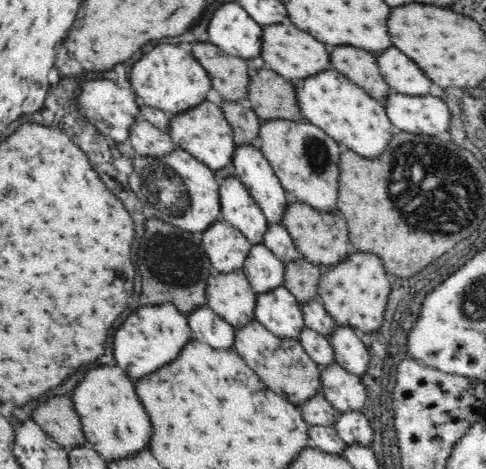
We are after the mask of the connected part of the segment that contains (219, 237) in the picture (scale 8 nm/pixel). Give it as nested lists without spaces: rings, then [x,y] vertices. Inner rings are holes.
[[[218,220],[202,233],[202,246],[218,272],[241,270],[253,244],[231,224]]]

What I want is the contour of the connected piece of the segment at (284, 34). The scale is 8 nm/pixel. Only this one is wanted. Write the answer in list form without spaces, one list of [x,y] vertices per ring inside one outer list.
[[[274,24],[262,26],[261,56],[265,67],[288,79],[290,82],[314,76],[330,68],[330,58],[322,42],[314,40],[308,32],[298,30],[292,24]]]

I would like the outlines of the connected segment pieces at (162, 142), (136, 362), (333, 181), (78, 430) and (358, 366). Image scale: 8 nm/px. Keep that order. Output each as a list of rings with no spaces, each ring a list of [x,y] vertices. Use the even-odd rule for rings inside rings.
[[[144,118],[134,120],[126,141],[135,154],[142,156],[166,156],[176,149],[167,132],[156,128]]]
[[[172,304],[144,306],[132,312],[114,332],[114,358],[130,378],[142,378],[144,374],[150,374],[160,366],[172,362],[188,340],[190,328],[185,313],[181,313]]]
[[[274,119],[262,121],[257,147],[274,169],[291,199],[310,204],[316,210],[336,208],[338,196],[338,158],[342,146],[330,139],[322,129],[304,120]]]
[[[56,396],[32,412],[32,420],[65,449],[87,446],[78,415],[68,396]]]
[[[336,326],[328,336],[334,353],[334,364],[350,372],[351,375],[363,375],[368,370],[370,351],[367,339],[352,327]]]

